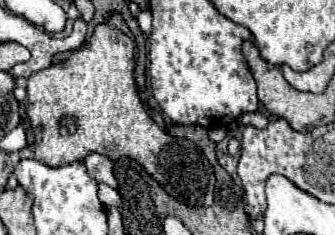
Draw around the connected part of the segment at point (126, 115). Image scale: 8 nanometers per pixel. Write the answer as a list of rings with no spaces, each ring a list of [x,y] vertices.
[[[98,23],[94,27],[94,35],[82,45],[82,49],[72,53],[66,61],[50,65],[30,75],[26,91],[28,91],[26,113],[30,117],[36,137],[34,143],[36,161],[42,161],[50,167],[62,167],[74,161],[82,161],[90,153],[100,153],[110,159],[130,157],[138,161],[146,169],[146,173],[152,175],[174,199],[180,199],[190,207],[212,205],[216,179],[210,161],[204,157],[202,149],[196,143],[188,139],[170,137],[150,119],[150,115],[142,107],[134,81],[134,41],[116,27]]]

